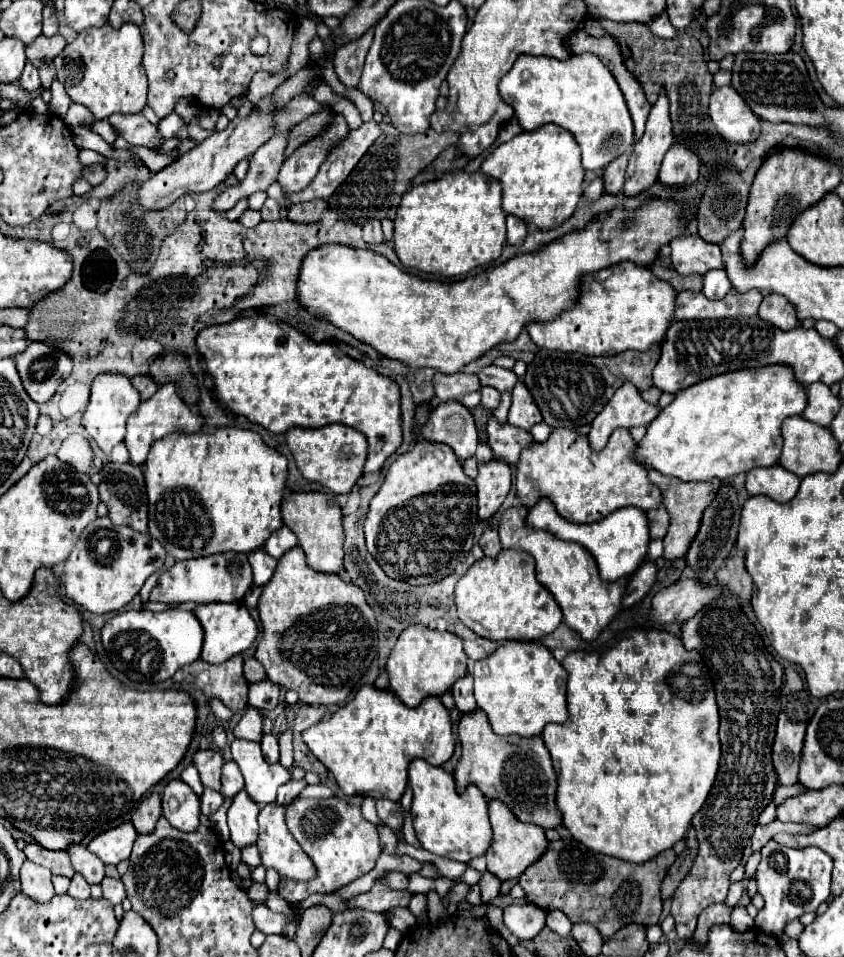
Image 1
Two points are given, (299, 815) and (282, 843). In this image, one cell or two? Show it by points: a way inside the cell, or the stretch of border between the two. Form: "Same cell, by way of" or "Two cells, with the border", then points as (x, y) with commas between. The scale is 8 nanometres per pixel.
Two cells, with the border (281, 878), (305, 883), (316, 877), (316, 868), (313, 861), (304, 853), (301, 845), (292, 837), (291, 832), (287, 828), (285, 814), (288, 805)

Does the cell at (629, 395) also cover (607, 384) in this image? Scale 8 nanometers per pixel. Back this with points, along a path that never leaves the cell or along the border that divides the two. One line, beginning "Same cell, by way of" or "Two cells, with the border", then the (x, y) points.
Two cells, with the border (590, 425), (593, 418), (611, 400), (615, 390), (618, 390), (623, 384), (632, 382), (640, 391)

